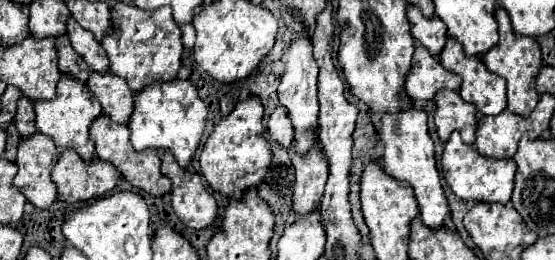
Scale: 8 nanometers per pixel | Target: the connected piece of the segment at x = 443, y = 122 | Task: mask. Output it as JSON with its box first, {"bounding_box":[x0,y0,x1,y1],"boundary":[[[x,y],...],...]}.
{"bounding_box":[434,88,478,144],"boundary":[[[446,88],[436,92],[434,122],[442,142],[446,142],[448,136],[454,130],[458,130],[462,134],[462,140],[466,144],[472,144],[474,132],[476,132],[476,118],[478,118],[476,106],[464,102],[458,92],[446,90]]]}

